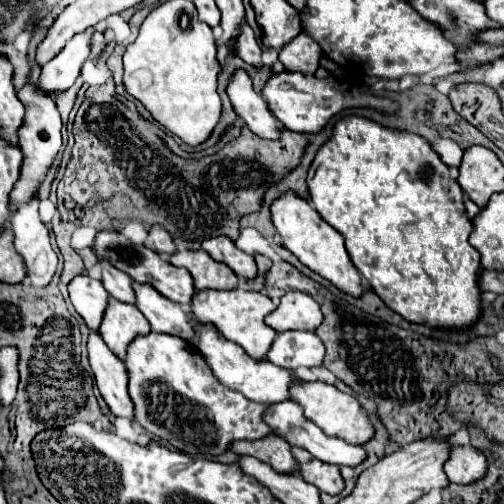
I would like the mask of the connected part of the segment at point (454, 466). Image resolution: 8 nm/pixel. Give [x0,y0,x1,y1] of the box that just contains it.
[445,444,487,484]

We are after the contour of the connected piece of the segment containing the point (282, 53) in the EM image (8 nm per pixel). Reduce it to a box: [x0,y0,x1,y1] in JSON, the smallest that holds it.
[279,32,321,74]

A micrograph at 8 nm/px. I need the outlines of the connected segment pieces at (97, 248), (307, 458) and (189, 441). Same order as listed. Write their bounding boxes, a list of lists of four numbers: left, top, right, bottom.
[[91,230,195,304],[291,446,345,494],[125,332,277,456]]

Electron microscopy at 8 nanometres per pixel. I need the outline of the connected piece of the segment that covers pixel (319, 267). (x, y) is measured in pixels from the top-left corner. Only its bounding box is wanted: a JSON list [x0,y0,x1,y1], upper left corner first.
[271,192,363,298]

